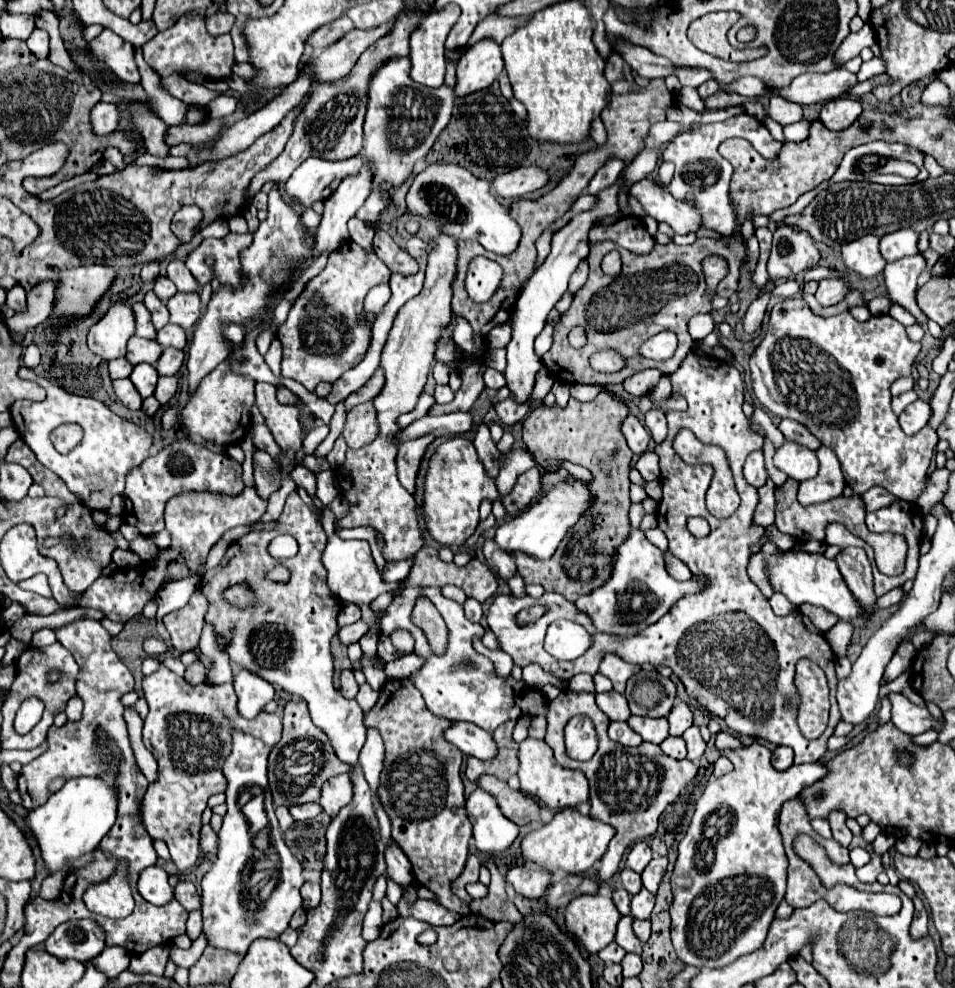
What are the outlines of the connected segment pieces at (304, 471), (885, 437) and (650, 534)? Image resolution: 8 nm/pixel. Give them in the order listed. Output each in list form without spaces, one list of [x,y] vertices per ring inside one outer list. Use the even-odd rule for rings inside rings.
[[[298,466],[298,468],[290,470],[290,474],[288,474],[288,476],[296,482],[296,486],[298,486],[298,488],[302,486],[302,488],[308,492],[308,496],[310,496],[310,498],[316,498],[316,476],[314,476],[308,468]]]
[[[794,296],[778,302],[770,312],[766,336],[750,356],[752,386],[764,410],[778,418],[790,418],[804,424],[816,438],[820,438],[822,446],[836,452],[844,480],[854,494],[864,494],[872,486],[884,486],[898,498],[914,502],[924,490],[924,478],[938,436],[930,426],[914,436],[900,430],[898,417],[890,408],[890,386],[894,380],[912,374],[918,354],[920,342],[912,342],[906,336],[906,328],[888,314],[872,316],[866,322],[854,320],[850,312],[822,318],[808,308],[802,296]]]
[[[658,528],[646,530],[646,538],[648,538],[654,546],[658,546],[662,552],[666,552],[666,548],[668,548],[668,538],[664,538],[664,534],[662,534]]]

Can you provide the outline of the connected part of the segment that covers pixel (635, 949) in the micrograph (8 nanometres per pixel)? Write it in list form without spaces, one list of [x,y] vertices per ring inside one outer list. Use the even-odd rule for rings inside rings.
[[[622,916],[618,922],[618,932],[616,932],[616,942],[618,946],[622,946],[626,952],[632,954],[640,954],[642,952],[642,942],[636,938],[634,930],[632,930],[632,916]]]

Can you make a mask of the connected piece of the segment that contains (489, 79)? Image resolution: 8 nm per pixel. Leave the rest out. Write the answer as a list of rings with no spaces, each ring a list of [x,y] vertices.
[[[482,38],[480,42],[462,50],[456,60],[456,96],[466,96],[470,92],[488,88],[504,70],[500,44],[492,38]]]

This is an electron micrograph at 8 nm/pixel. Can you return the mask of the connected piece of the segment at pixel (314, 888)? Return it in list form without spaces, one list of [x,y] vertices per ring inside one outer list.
[[[306,882],[302,886],[302,900],[304,900],[304,910],[312,910],[320,904],[320,884],[312,884],[312,882]]]

